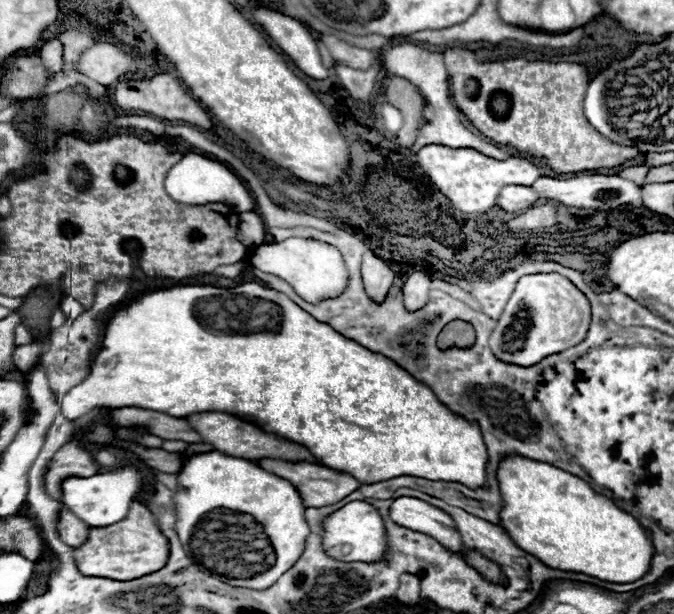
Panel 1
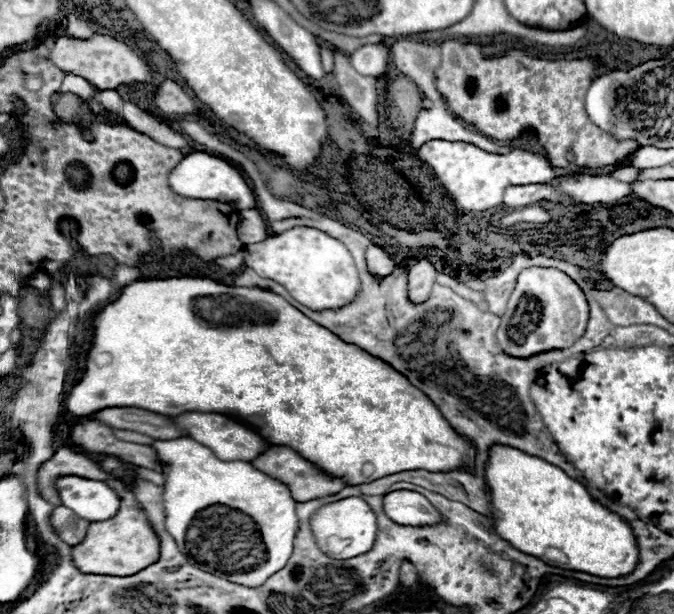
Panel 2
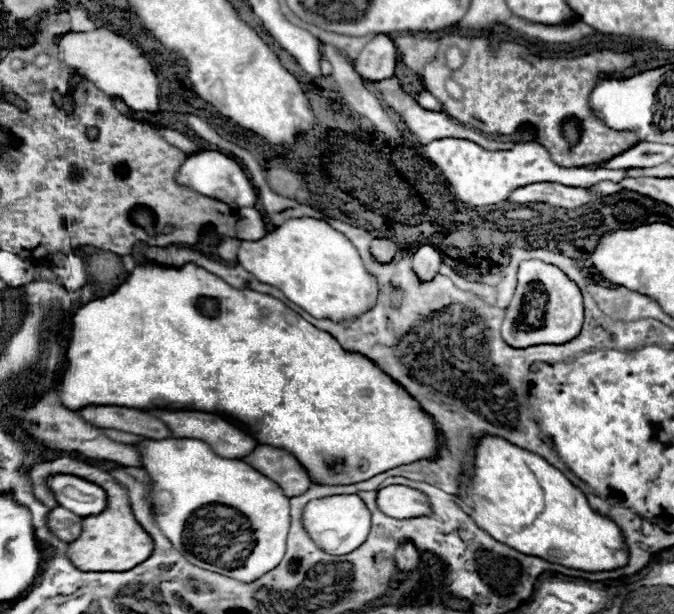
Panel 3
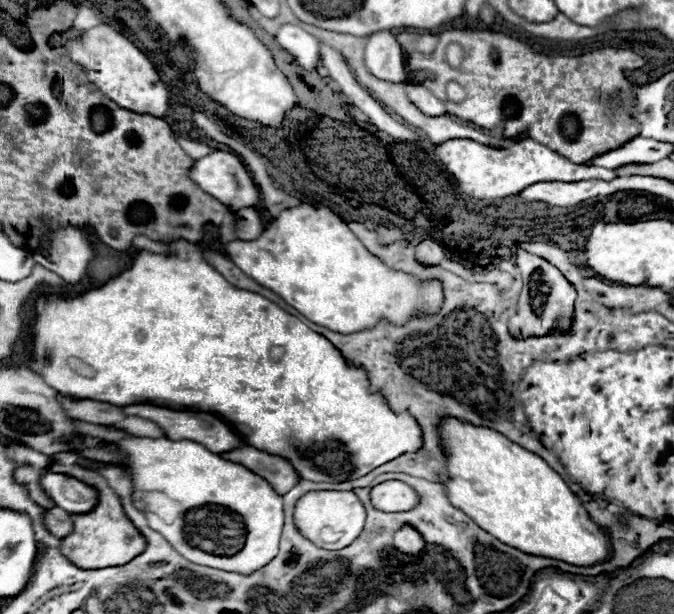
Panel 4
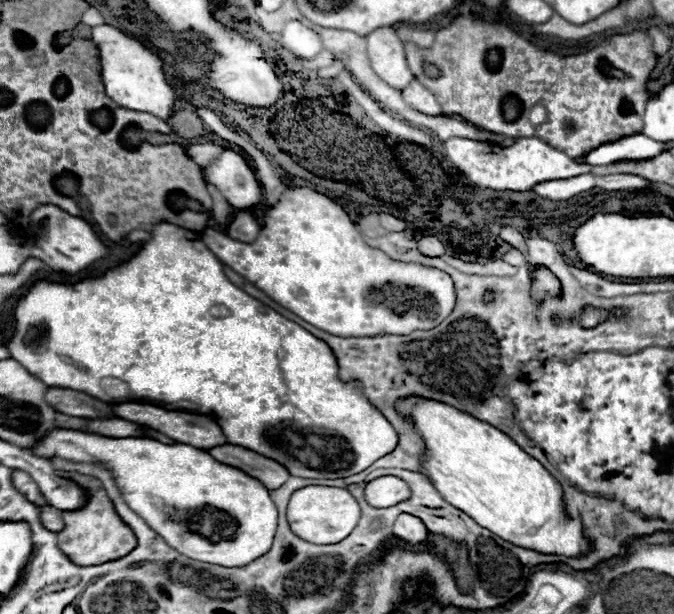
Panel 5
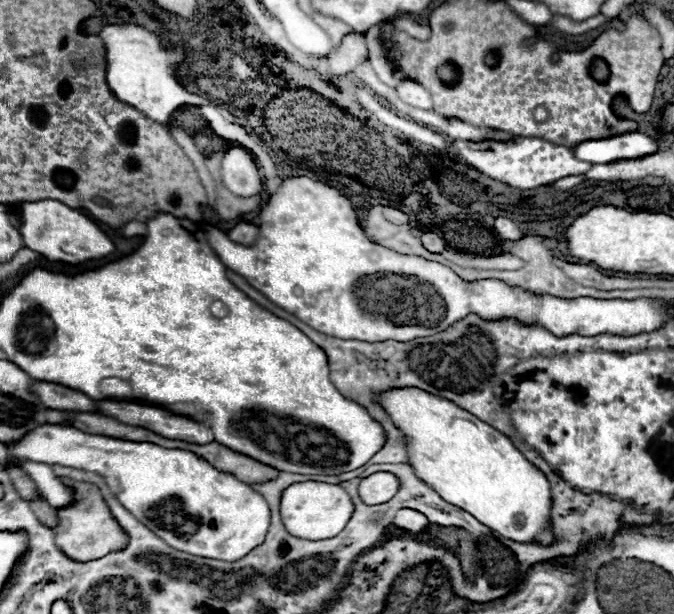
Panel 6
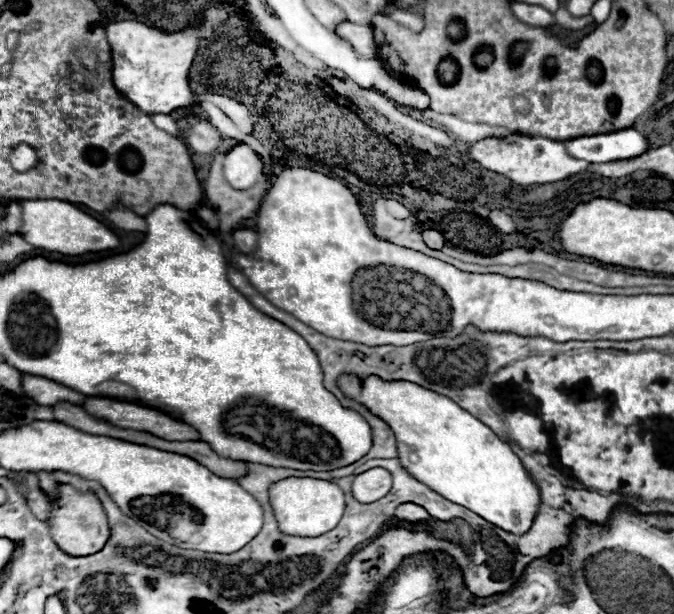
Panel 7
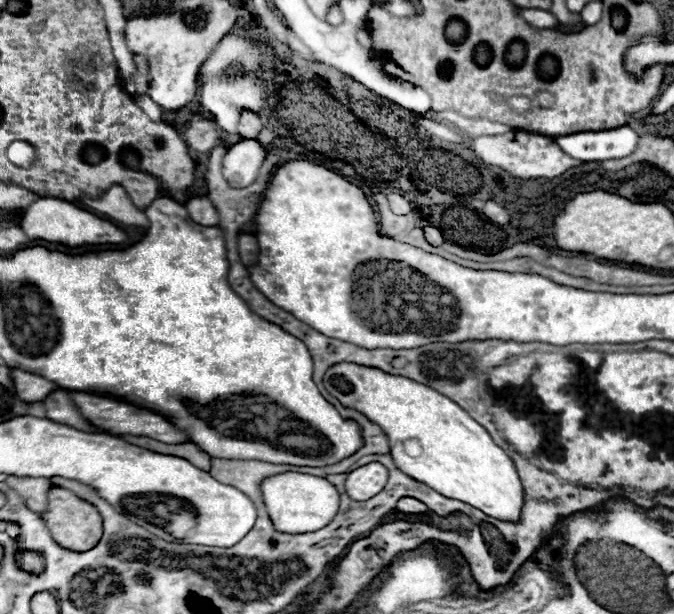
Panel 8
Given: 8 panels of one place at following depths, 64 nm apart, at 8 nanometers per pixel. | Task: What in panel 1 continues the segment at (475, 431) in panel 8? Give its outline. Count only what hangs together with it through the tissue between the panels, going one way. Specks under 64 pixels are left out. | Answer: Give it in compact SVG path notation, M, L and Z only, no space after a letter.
M506 456L504 460L500 460L496 470L496 480L504 502L500 510L502 530L514 540L518 548L540 558L546 566L568 570L568 572L580 572L606 582L618 582L618 584L634 582L649 571L650 558L654 552L650 544L650 534L644 532L630 514L618 510L612 500L596 494L584 480L556 466L522 458L522 456Z

